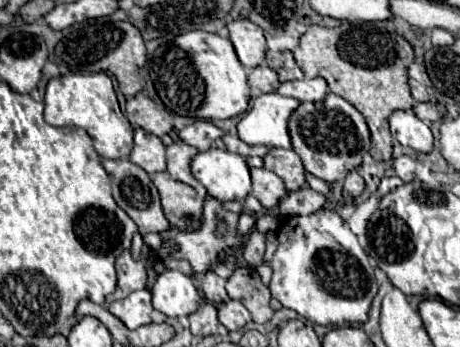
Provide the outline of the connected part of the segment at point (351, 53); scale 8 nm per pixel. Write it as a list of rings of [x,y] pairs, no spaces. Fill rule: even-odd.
[[[343,23],[335,29],[311,25],[295,49],[295,61],[305,77],[323,77],[329,89],[347,99],[369,123],[371,157],[391,161],[389,115],[397,109],[411,109],[413,97],[407,83],[407,67],[413,61],[411,45],[395,31],[381,31],[373,23]]]

